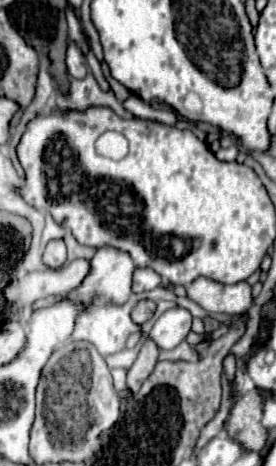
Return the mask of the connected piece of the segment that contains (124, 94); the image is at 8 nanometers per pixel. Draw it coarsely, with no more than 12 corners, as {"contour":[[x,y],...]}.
{"contour":[[105,61],[101,62],[103,75],[112,92],[120,102],[128,100],[132,94],[122,84],[112,78]]}

